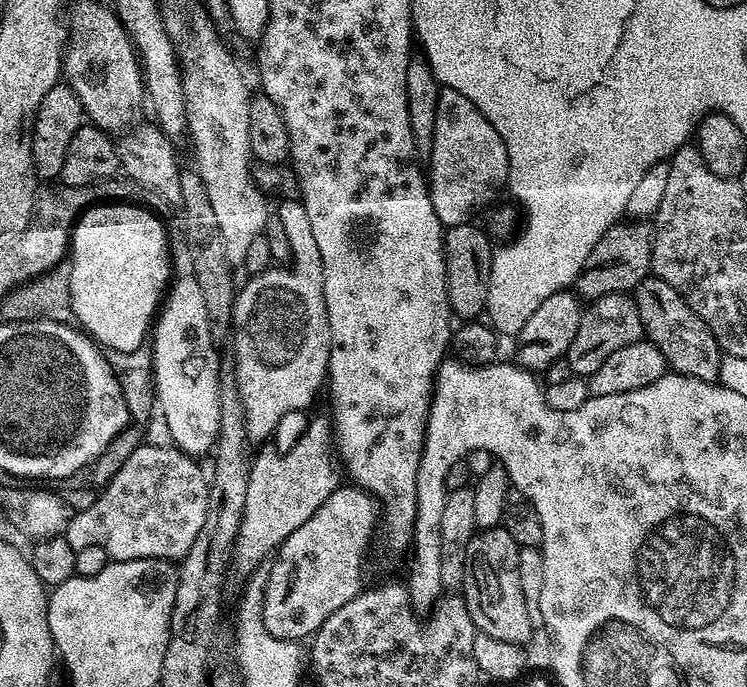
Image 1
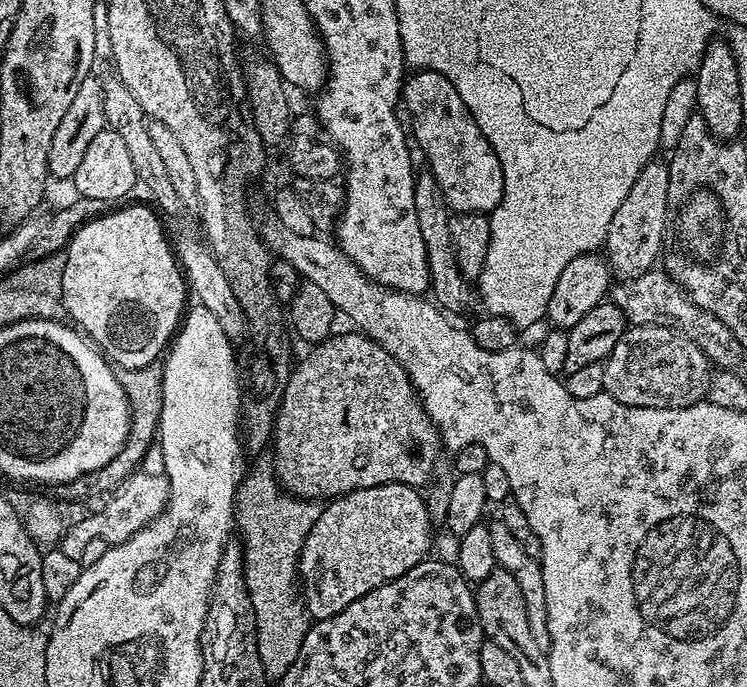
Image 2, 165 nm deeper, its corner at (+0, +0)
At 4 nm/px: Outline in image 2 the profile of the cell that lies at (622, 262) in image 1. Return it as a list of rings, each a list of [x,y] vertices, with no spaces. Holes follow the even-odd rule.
[[[660,158],[649,159],[648,164],[640,170],[638,178],[634,178],[634,186],[630,186],[630,194],[622,198],[622,202],[614,210],[614,218],[608,220],[608,233],[602,245],[603,255],[608,268],[617,281],[623,282],[630,278],[638,278],[638,274],[646,274],[657,267],[656,259],[660,256],[660,247],[664,244],[664,231],[668,228],[668,207],[670,201],[670,174],[668,165]]]

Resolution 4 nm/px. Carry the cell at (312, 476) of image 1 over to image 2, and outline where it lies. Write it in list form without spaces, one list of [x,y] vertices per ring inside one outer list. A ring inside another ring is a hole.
[[[337,331],[324,339],[321,344],[311,345],[307,349],[308,353],[297,362],[296,369],[292,373],[290,371],[287,373],[284,393],[280,399],[280,408],[276,411],[276,424],[272,428],[270,439],[272,466],[276,469],[276,478],[280,481],[280,487],[290,495],[301,496],[304,500],[327,502],[337,496],[344,496],[347,492],[366,490],[383,484],[405,484],[417,490],[431,485],[434,480],[432,475],[436,472],[436,463],[440,460],[440,452],[442,453],[440,431],[436,428],[436,423],[426,414],[420,396],[416,393],[416,387],[410,382],[408,371],[385,348],[369,336],[365,336],[363,332],[348,331],[352,332]]]

